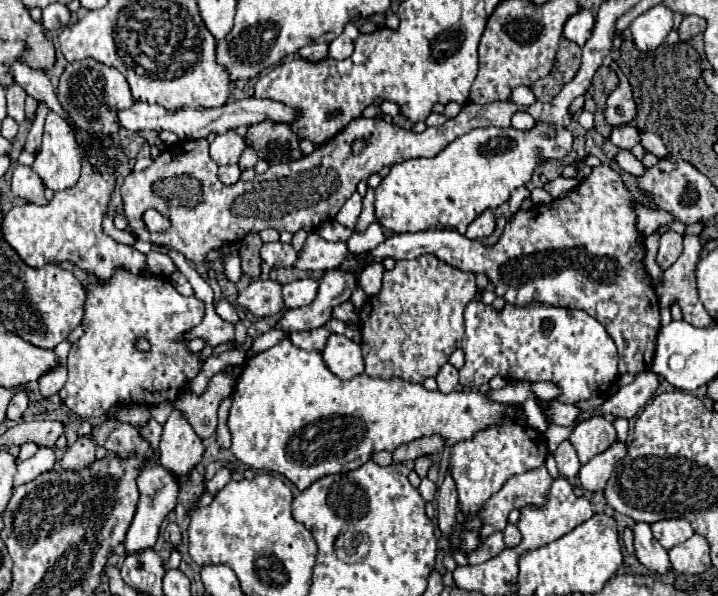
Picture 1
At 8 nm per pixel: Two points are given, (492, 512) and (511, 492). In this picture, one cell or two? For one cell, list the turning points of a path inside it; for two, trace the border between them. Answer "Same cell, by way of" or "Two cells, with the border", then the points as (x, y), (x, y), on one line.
Same cell, by way of (499, 496)

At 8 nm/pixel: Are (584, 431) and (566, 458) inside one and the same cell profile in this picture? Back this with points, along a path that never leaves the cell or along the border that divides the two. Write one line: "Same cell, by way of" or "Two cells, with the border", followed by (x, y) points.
Two cells, with the border (569, 439), (569, 442), (575, 447), (579, 462), (582, 465)

